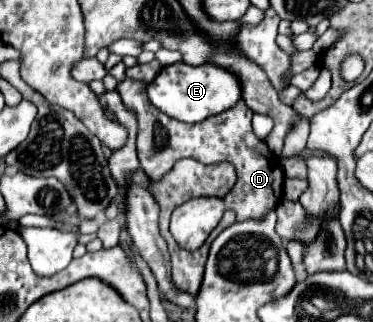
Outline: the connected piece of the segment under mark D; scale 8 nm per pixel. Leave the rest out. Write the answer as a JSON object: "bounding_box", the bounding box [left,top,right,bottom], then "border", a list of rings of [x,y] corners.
{"bounding_box":[117,81,283,221],"border":[[[121,81],[117,85],[117,93],[123,99],[123,105],[137,115],[137,153],[143,171],[149,175],[151,181],[157,181],[167,173],[177,159],[191,157],[201,163],[221,163],[231,161],[237,169],[237,183],[231,193],[225,197],[227,209],[237,213],[237,221],[245,219],[261,219],[271,205],[275,207],[281,201],[281,187],[283,187],[283,171],[279,165],[279,157],[269,151],[265,141],[257,139],[251,129],[253,111],[239,101],[235,107],[227,109],[227,113],[219,113],[215,117],[207,117],[207,121],[199,121],[199,125],[187,125],[159,113],[151,105],[145,95],[145,85],[137,81]]]}

